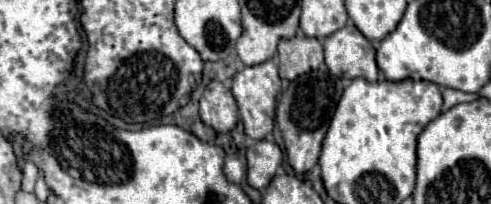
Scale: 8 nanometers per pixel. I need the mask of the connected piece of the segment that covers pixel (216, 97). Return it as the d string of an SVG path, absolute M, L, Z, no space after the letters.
M212 80L200 98L200 118L216 132L230 132L238 122L238 106L232 92L218 80Z

